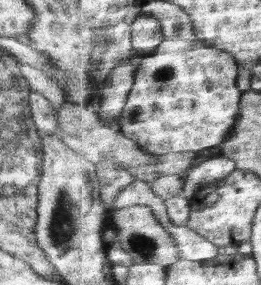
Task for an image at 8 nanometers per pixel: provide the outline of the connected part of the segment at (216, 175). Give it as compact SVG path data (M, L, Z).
M219 155L200 163L188 175L181 195L192 198L209 186L226 179L237 169L237 162L230 157Z

